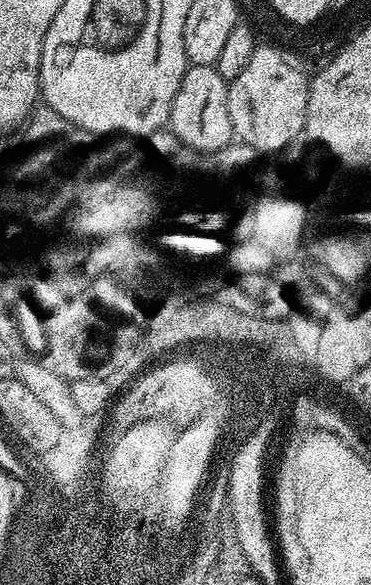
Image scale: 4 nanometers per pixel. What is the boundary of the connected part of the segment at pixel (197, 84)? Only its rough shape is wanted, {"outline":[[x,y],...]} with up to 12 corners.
{"outline":[[191,65],[173,95],[170,132],[198,153],[232,144],[228,82]]}

